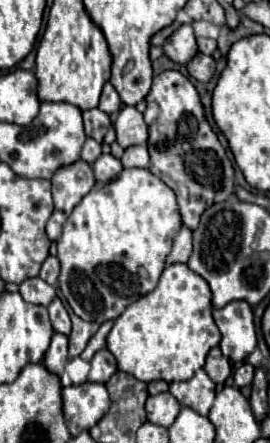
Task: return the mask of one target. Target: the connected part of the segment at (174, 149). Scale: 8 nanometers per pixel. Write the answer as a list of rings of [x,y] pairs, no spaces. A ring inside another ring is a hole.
[[[166,70],[154,76],[152,88],[146,96],[144,120],[150,128],[150,172],[174,190],[182,222],[194,230],[206,208],[224,202],[234,192],[232,162],[204,118],[204,108],[194,84],[180,72]]]

